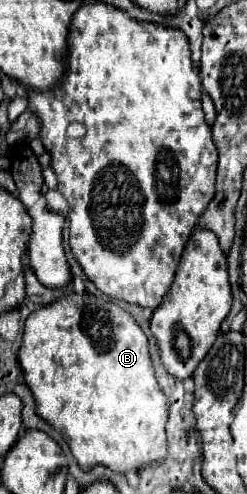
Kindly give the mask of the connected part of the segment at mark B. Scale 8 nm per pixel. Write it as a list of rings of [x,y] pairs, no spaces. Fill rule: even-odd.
[[[70,293],[66,299],[42,307],[26,319],[18,359],[24,381],[36,399],[36,413],[62,435],[84,471],[104,465],[114,473],[126,475],[132,469],[138,471],[166,459],[168,399],[154,375],[148,337],[128,311],[110,301],[100,299],[98,303],[94,295]]]

